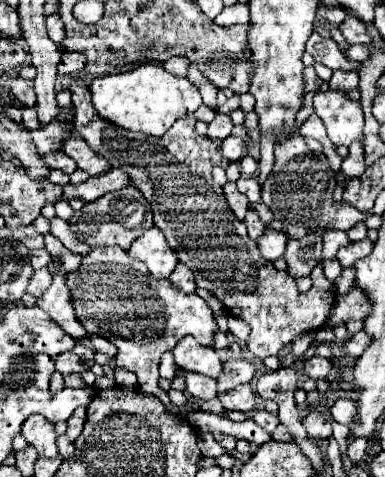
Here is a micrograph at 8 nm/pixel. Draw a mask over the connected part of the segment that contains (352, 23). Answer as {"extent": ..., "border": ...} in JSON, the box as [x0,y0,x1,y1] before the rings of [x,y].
{"extent":[339,16,369,44],"border":[[[347,16],[339,26],[339,32],[345,36],[345,40],[349,44],[369,44],[369,36],[365,32],[365,26],[359,18],[355,16]]]}

